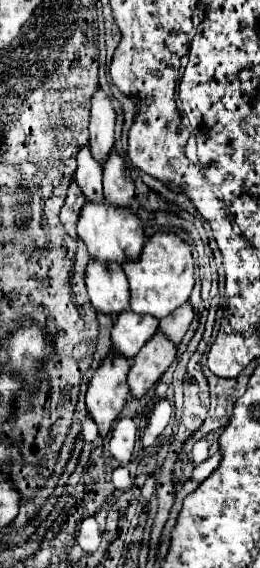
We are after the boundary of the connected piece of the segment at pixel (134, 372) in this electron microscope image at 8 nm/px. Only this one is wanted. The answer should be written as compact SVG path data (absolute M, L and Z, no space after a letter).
M155 333L135 355L129 371L129 389L131 395L143 397L167 371L177 355L177 345L171 343L163 333Z

